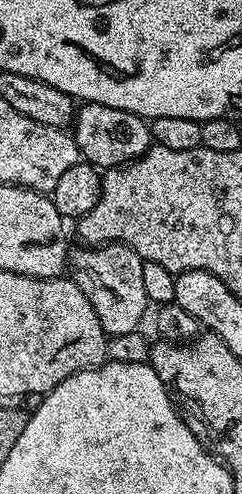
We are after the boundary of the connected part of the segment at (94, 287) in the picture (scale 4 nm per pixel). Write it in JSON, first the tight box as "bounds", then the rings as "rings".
{"bounds":[70,245,150,337],"rings":[[[98,245],[79,247],[70,253],[70,276],[76,285],[90,299],[98,323],[102,323],[109,337],[125,335],[141,328],[144,312],[150,309],[146,287],[142,283],[142,267],[145,260],[129,245]]]}

